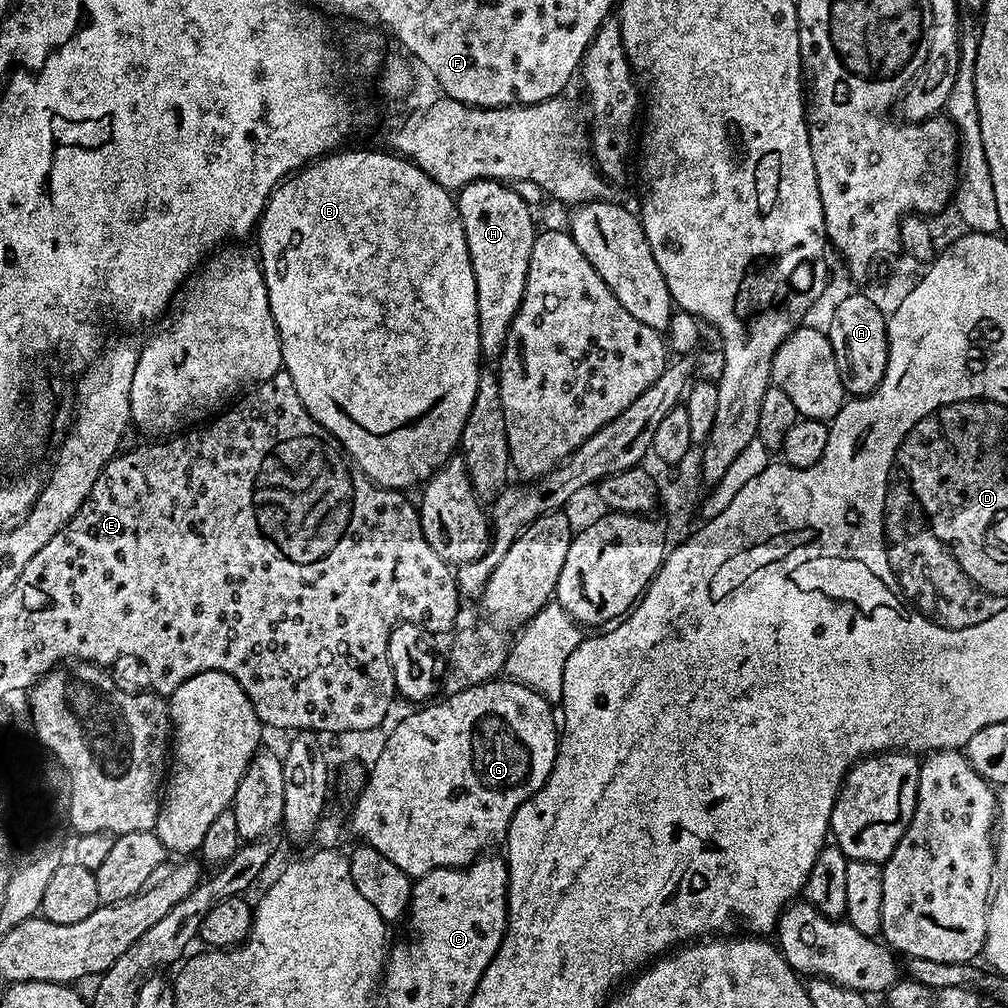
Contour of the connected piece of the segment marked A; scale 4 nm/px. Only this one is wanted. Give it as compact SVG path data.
M864 292L844 297L832 312L826 325L828 341L834 350L845 393L866 396L881 384L888 365L887 317L875 306Z

